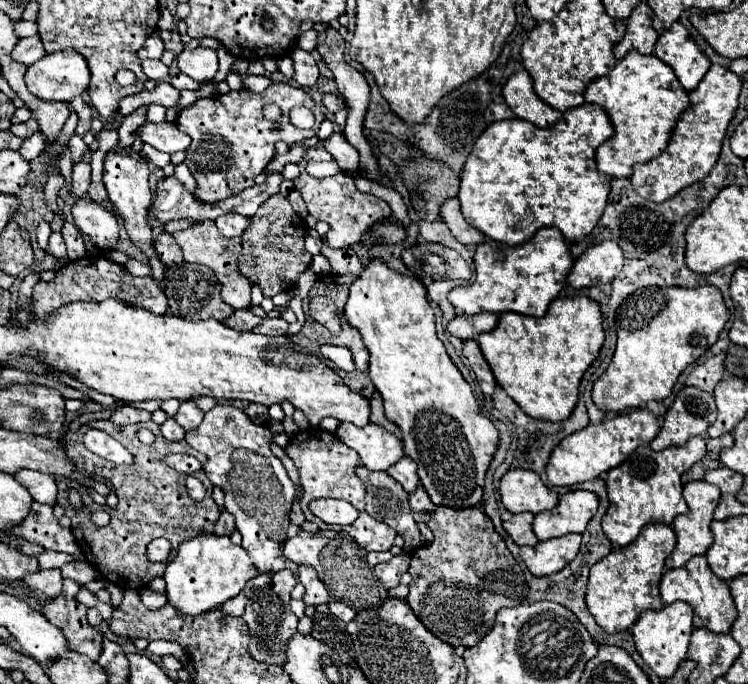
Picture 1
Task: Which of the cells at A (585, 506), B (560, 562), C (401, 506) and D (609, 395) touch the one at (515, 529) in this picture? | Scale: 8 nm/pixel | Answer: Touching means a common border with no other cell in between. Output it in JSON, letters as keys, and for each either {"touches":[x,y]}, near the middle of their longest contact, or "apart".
{"A":{"touches":[533,529]},"B":{"touches":[529,545]},"C":"apart","D":"apart"}

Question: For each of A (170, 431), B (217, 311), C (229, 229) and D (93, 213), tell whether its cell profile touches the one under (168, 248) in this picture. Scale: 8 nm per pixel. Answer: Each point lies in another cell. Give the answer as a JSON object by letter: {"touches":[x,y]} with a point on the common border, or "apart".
{"A":"apart","B":{"touches":[174,263]},"C":"apart","D":"apart"}

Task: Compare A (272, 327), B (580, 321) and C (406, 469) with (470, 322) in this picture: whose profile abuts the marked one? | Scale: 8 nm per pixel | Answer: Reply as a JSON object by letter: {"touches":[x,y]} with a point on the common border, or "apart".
{"A":"apart","B":{"touches":[491,329]},"C":"apart"}

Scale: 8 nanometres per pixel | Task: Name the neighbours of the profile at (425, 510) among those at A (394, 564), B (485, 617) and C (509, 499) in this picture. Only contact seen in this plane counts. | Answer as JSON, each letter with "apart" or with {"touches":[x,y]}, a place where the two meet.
{"A":"apart","B":{"touches":[432,514]},"C":"apart"}

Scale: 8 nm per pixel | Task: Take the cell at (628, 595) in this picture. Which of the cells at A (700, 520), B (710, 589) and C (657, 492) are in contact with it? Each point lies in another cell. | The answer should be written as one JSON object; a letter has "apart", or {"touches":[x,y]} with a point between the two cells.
{"A":{"touches":[674,546]},"B":{"touches":[659,589]},"C":{"touches":[639,532]}}

